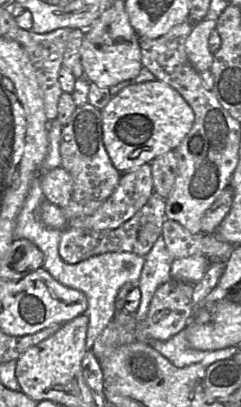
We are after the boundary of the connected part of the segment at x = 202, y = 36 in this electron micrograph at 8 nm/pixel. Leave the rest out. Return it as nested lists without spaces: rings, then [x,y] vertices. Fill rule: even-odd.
[[[204,19],[194,24],[185,43],[187,57],[192,66],[201,73],[210,69],[213,62],[213,53],[209,49],[209,36],[215,29],[217,19]]]

